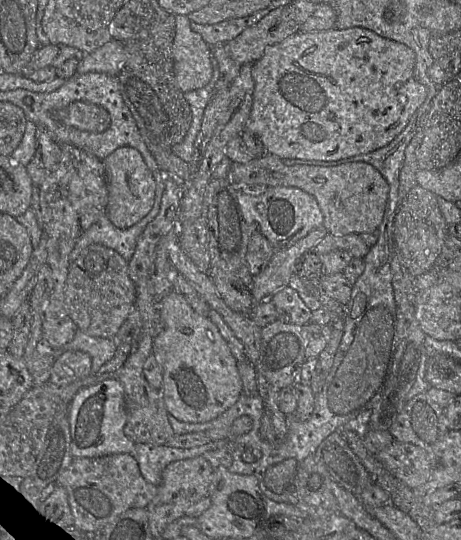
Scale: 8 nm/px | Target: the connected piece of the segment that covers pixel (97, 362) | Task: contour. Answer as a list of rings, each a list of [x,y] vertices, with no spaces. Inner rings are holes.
[[[78,331],[73,340],[63,350],[83,351],[89,354],[92,359],[91,373],[96,373],[103,364],[113,358],[116,351],[116,344],[114,337],[94,337]]]

